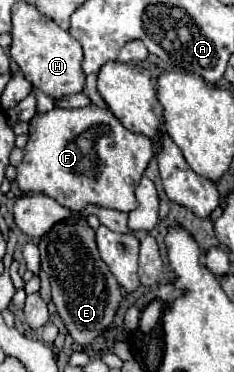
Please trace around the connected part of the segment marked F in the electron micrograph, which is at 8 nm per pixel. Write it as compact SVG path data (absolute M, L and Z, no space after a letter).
M89 104L85 108L53 108L45 114L37 114L29 122L29 140L23 148L23 160L17 166L17 184L23 192L41 192L55 198L61 206L81 212L87 204L107 206L119 212L131 212L137 208L135 184L139 184L149 160L153 158L153 142L127 130L107 108Z

